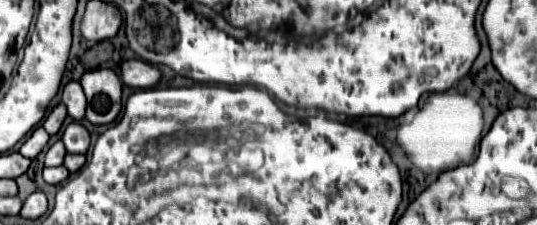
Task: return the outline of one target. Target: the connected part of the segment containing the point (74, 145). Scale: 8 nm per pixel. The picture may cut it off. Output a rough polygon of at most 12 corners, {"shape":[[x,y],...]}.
{"shape":[[69,123],[61,139],[67,153],[87,153],[89,131]]}

